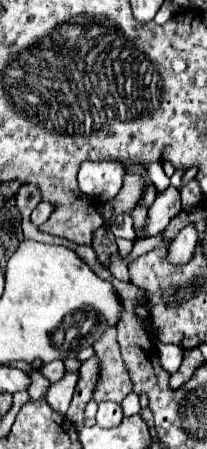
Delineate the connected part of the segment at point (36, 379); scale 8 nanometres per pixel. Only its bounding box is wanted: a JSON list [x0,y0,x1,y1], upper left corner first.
[28,373,50,399]

